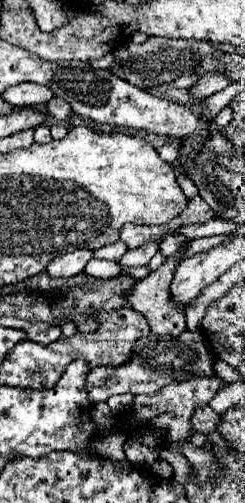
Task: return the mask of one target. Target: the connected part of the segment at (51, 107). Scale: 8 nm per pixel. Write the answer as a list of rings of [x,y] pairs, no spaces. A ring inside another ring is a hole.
[[[53,98],[53,100],[45,106],[45,112],[47,112],[51,118],[55,118],[55,120],[65,120],[67,116],[73,116],[71,106],[69,106],[65,100],[61,100],[61,98]]]

